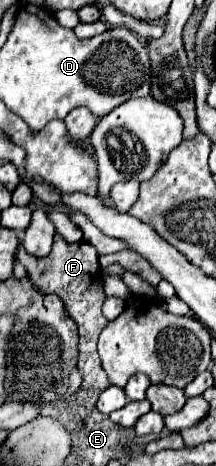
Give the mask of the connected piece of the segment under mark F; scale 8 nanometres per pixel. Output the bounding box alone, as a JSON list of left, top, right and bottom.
[16,235,110,389]

